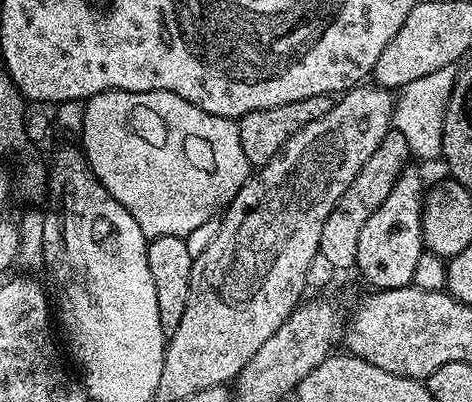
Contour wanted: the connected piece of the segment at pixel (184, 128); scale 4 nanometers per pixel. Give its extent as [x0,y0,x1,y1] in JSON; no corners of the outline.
[88,91,252,237]

